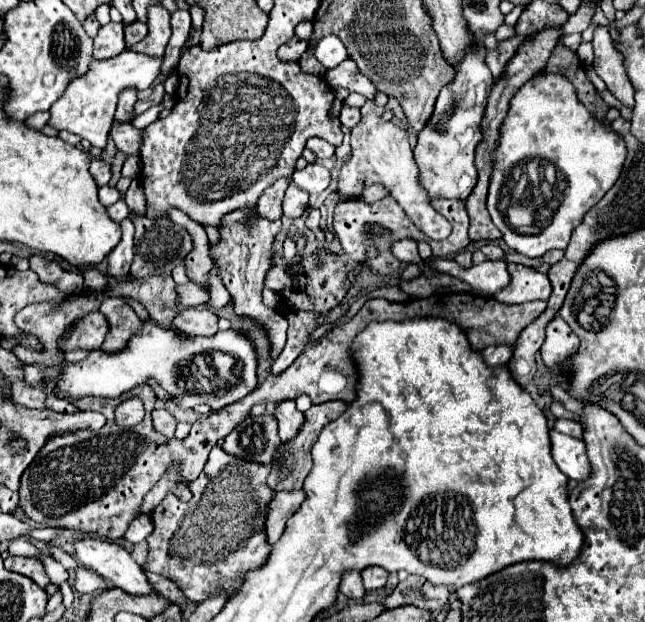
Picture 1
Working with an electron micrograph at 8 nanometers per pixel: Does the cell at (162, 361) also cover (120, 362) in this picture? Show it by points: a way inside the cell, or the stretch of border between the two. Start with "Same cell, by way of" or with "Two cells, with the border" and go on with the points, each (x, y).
Same cell, by way of (141, 359)

